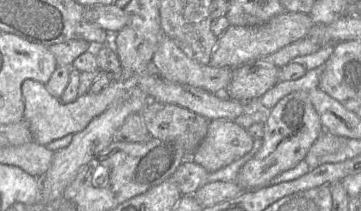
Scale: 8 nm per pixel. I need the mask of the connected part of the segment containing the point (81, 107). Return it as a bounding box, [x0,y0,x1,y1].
[21,78,136,146]

